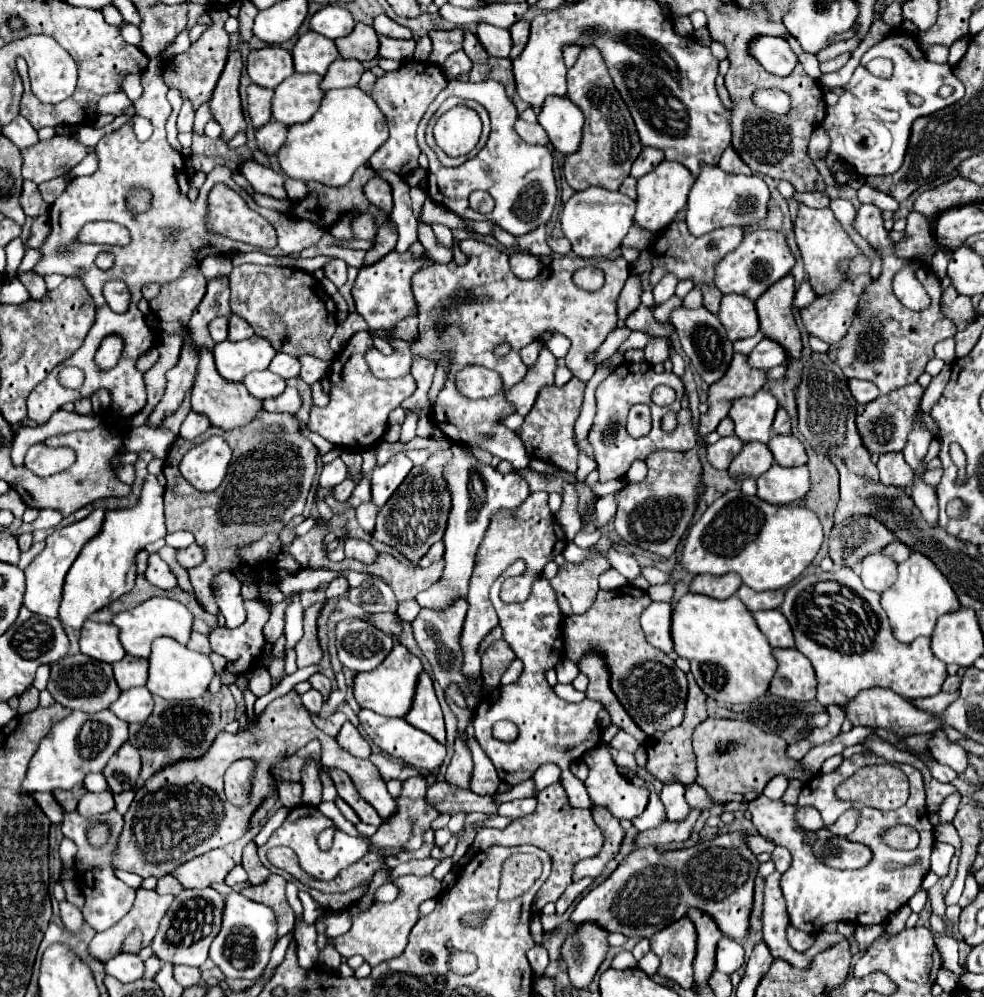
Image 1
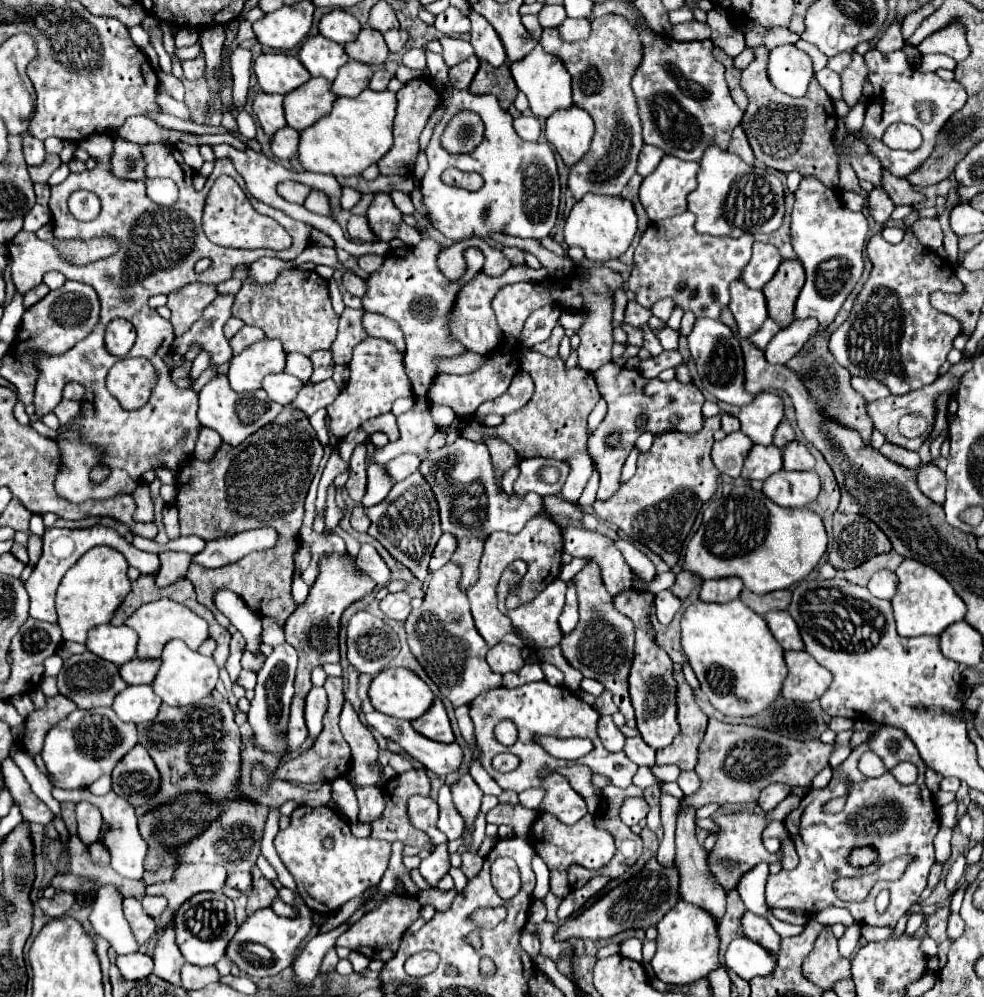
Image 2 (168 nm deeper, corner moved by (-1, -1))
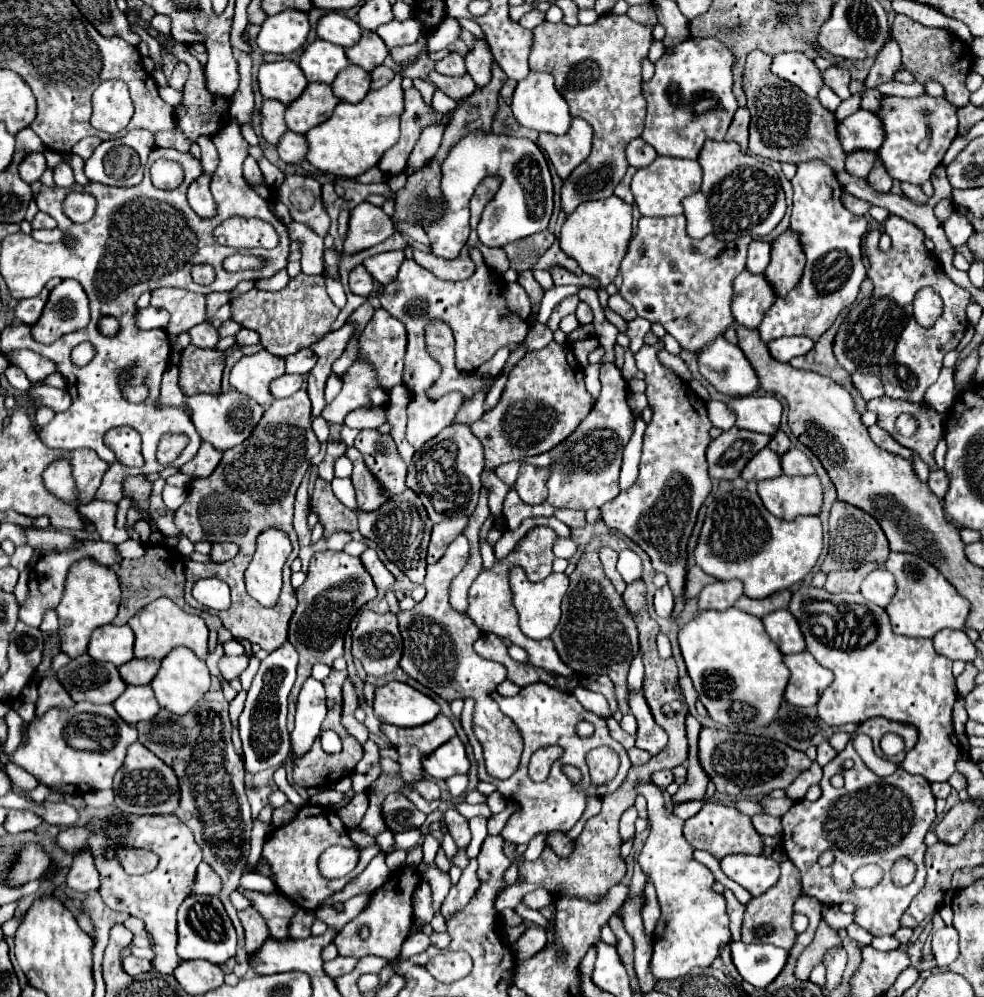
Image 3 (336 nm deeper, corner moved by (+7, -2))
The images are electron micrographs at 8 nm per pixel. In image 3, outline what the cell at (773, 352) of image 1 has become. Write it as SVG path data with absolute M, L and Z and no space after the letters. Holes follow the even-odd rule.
M784 336L784 338L770 342L768 350L772 352L772 358L776 358L778 362L790 362L796 356L808 354L808 350L812 350L812 346L814 346L814 340L810 340L810 338Z

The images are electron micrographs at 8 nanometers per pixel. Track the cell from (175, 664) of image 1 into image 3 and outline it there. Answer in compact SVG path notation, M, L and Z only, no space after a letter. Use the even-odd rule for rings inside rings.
M184 646L172 648L164 658L158 674L150 682L158 704L172 714L186 714L210 688L210 672L204 660L196 658L196 654Z

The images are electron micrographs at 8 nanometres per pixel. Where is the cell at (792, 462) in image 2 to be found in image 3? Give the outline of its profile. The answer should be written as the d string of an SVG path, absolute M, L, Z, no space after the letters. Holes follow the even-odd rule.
M790 448L786 454L782 454L780 462L782 462L782 472L788 476L810 476L810 474L814 474L810 458L804 452L800 452L798 448Z

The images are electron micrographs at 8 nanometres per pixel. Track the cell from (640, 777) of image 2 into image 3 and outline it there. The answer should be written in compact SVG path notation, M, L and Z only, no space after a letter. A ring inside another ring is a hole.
M640 782L636 792L648 800L648 816L652 824L638 862L644 874L654 882L662 910L652 936L654 954L650 970L656 980L672 980L688 974L688 970L696 966L708 968L718 956L720 944L730 942L726 902L722 894L712 890L716 882L712 872L692 858L694 848L682 836L684 820L666 812L662 790L652 782Z

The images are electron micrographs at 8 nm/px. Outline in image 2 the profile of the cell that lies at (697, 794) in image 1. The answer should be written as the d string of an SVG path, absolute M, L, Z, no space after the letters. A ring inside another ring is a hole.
M682 771L680 777L678 777L678 785L684 791L684 795L688 797L688 795L694 795L698 791L700 779L698 779L698 775L694 771Z

